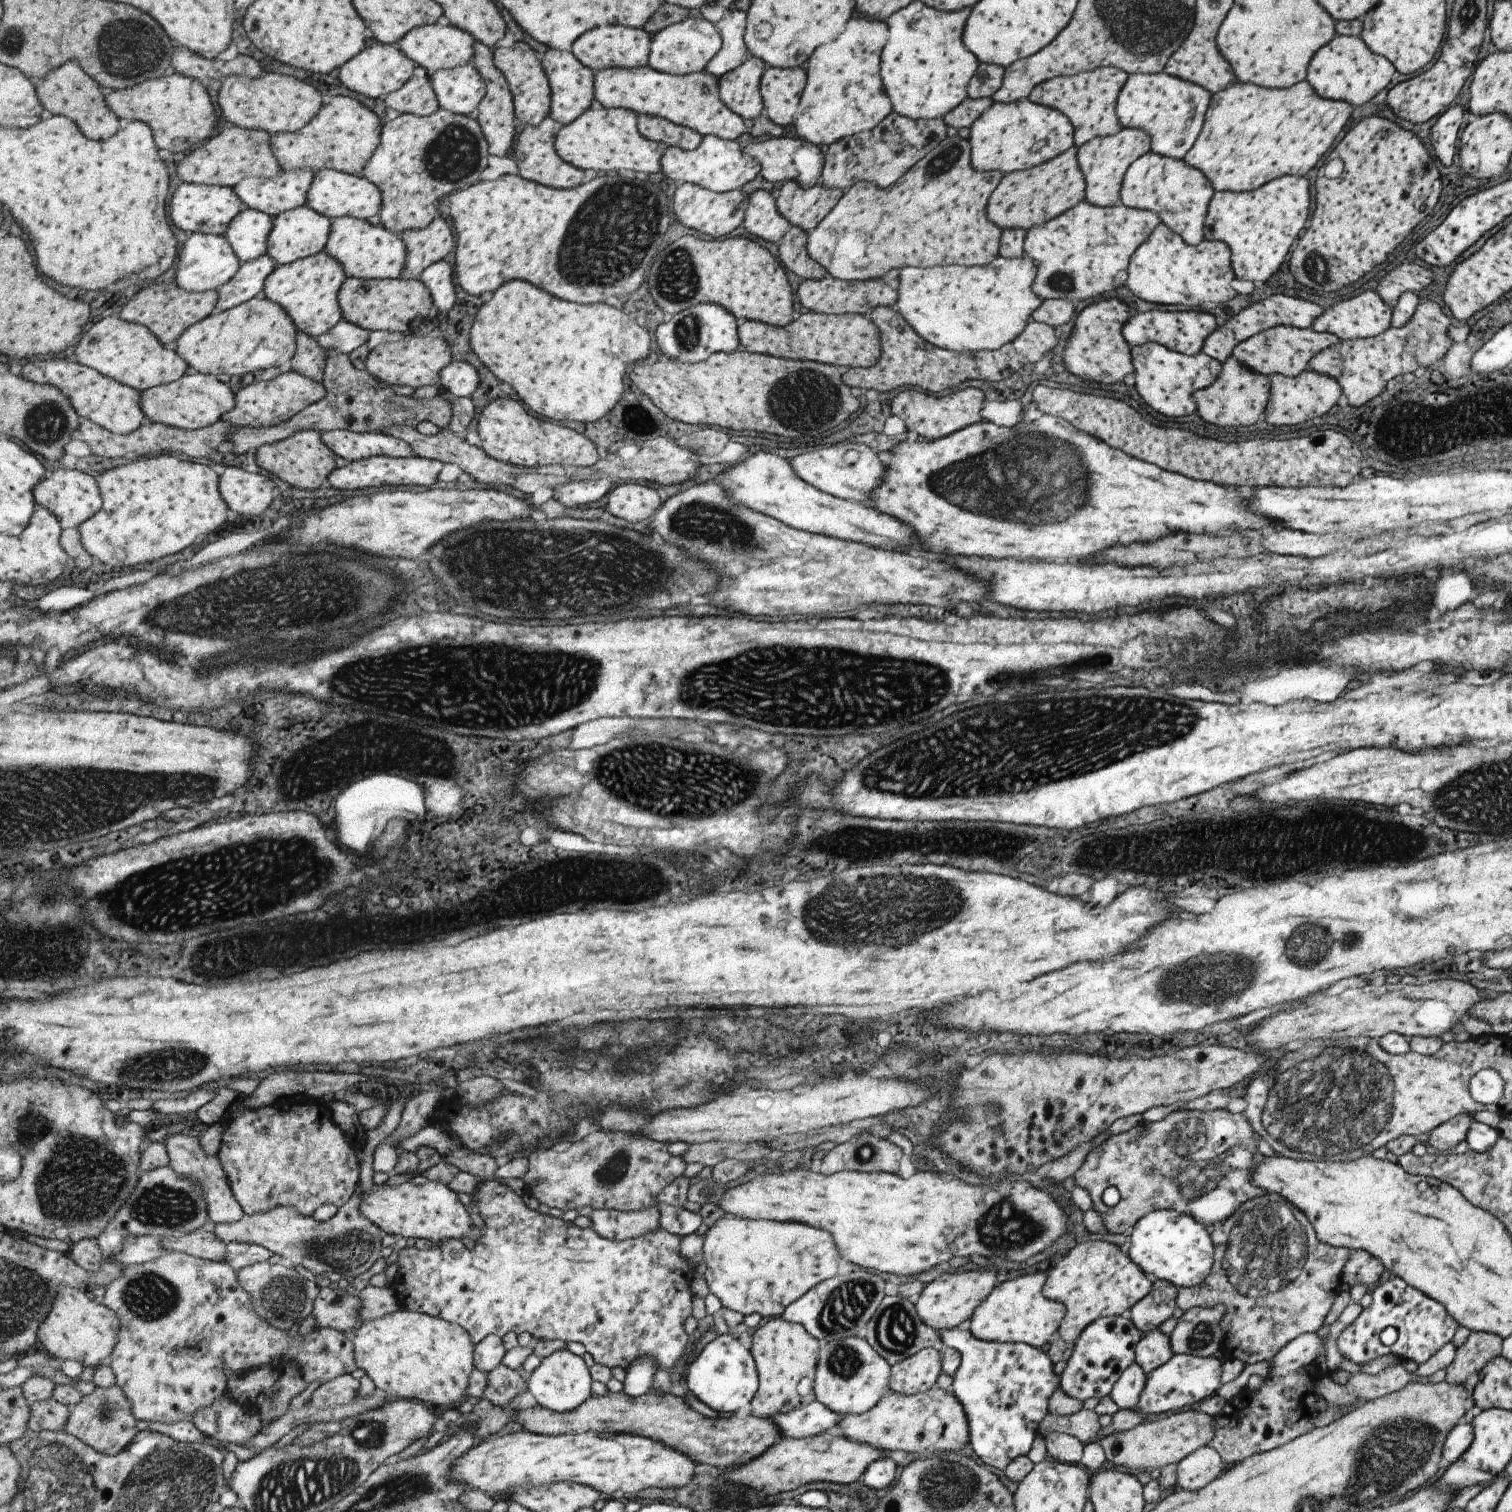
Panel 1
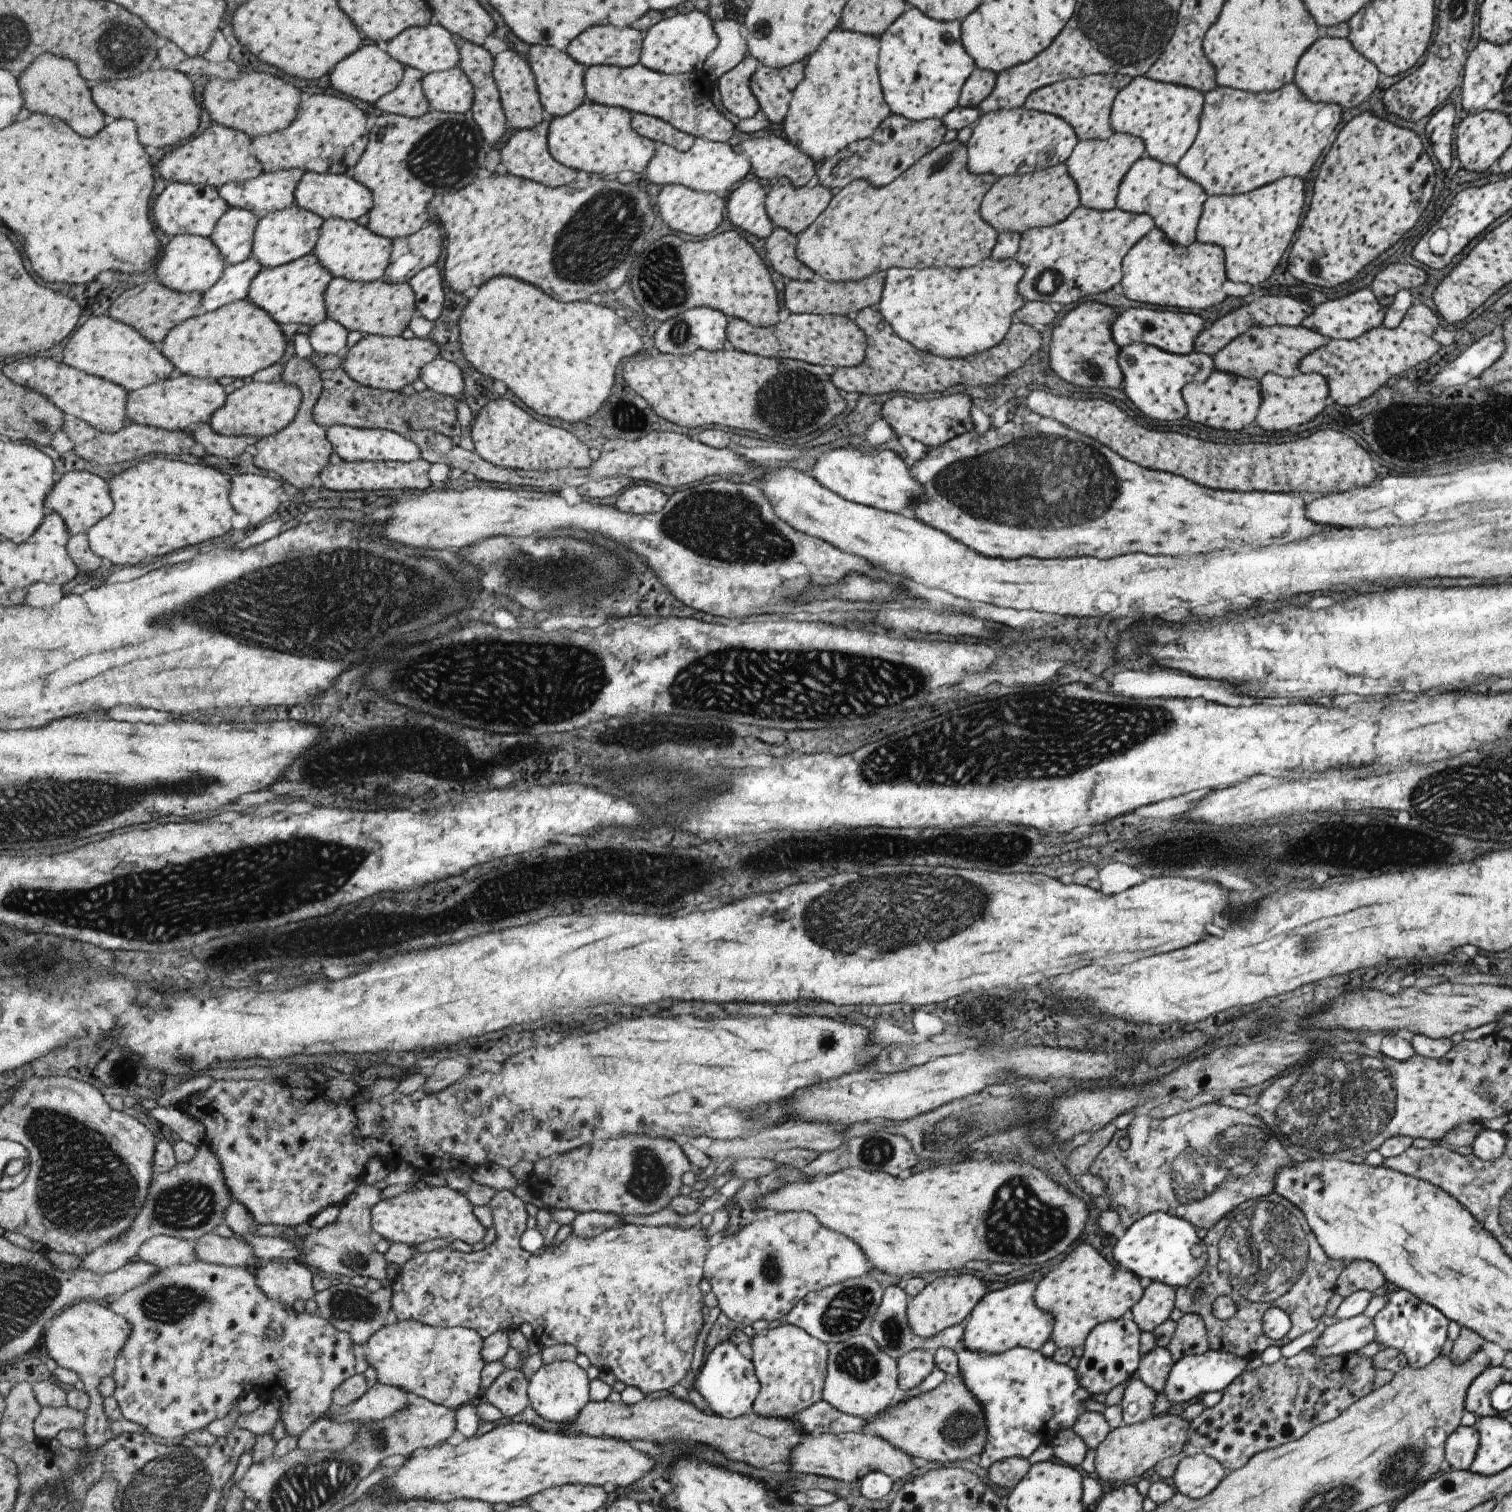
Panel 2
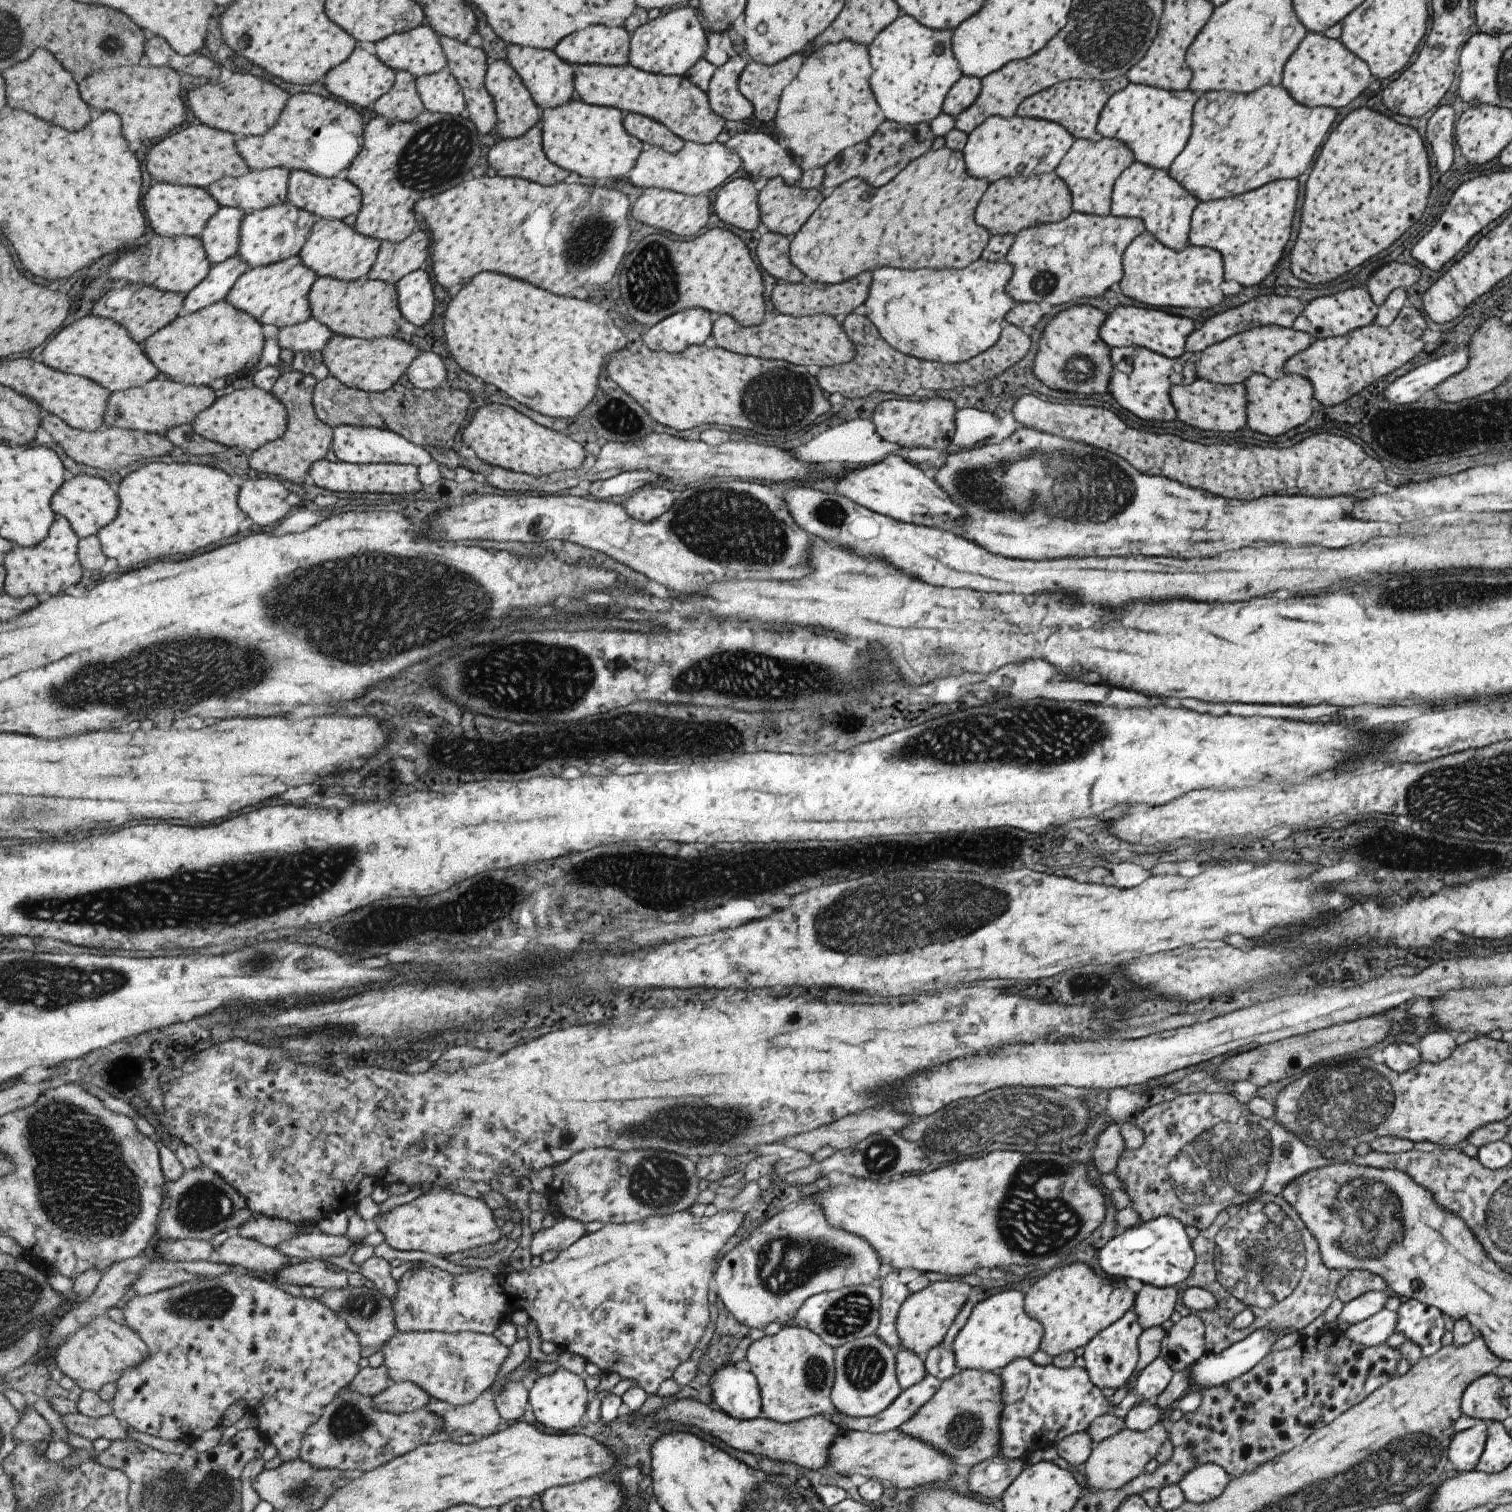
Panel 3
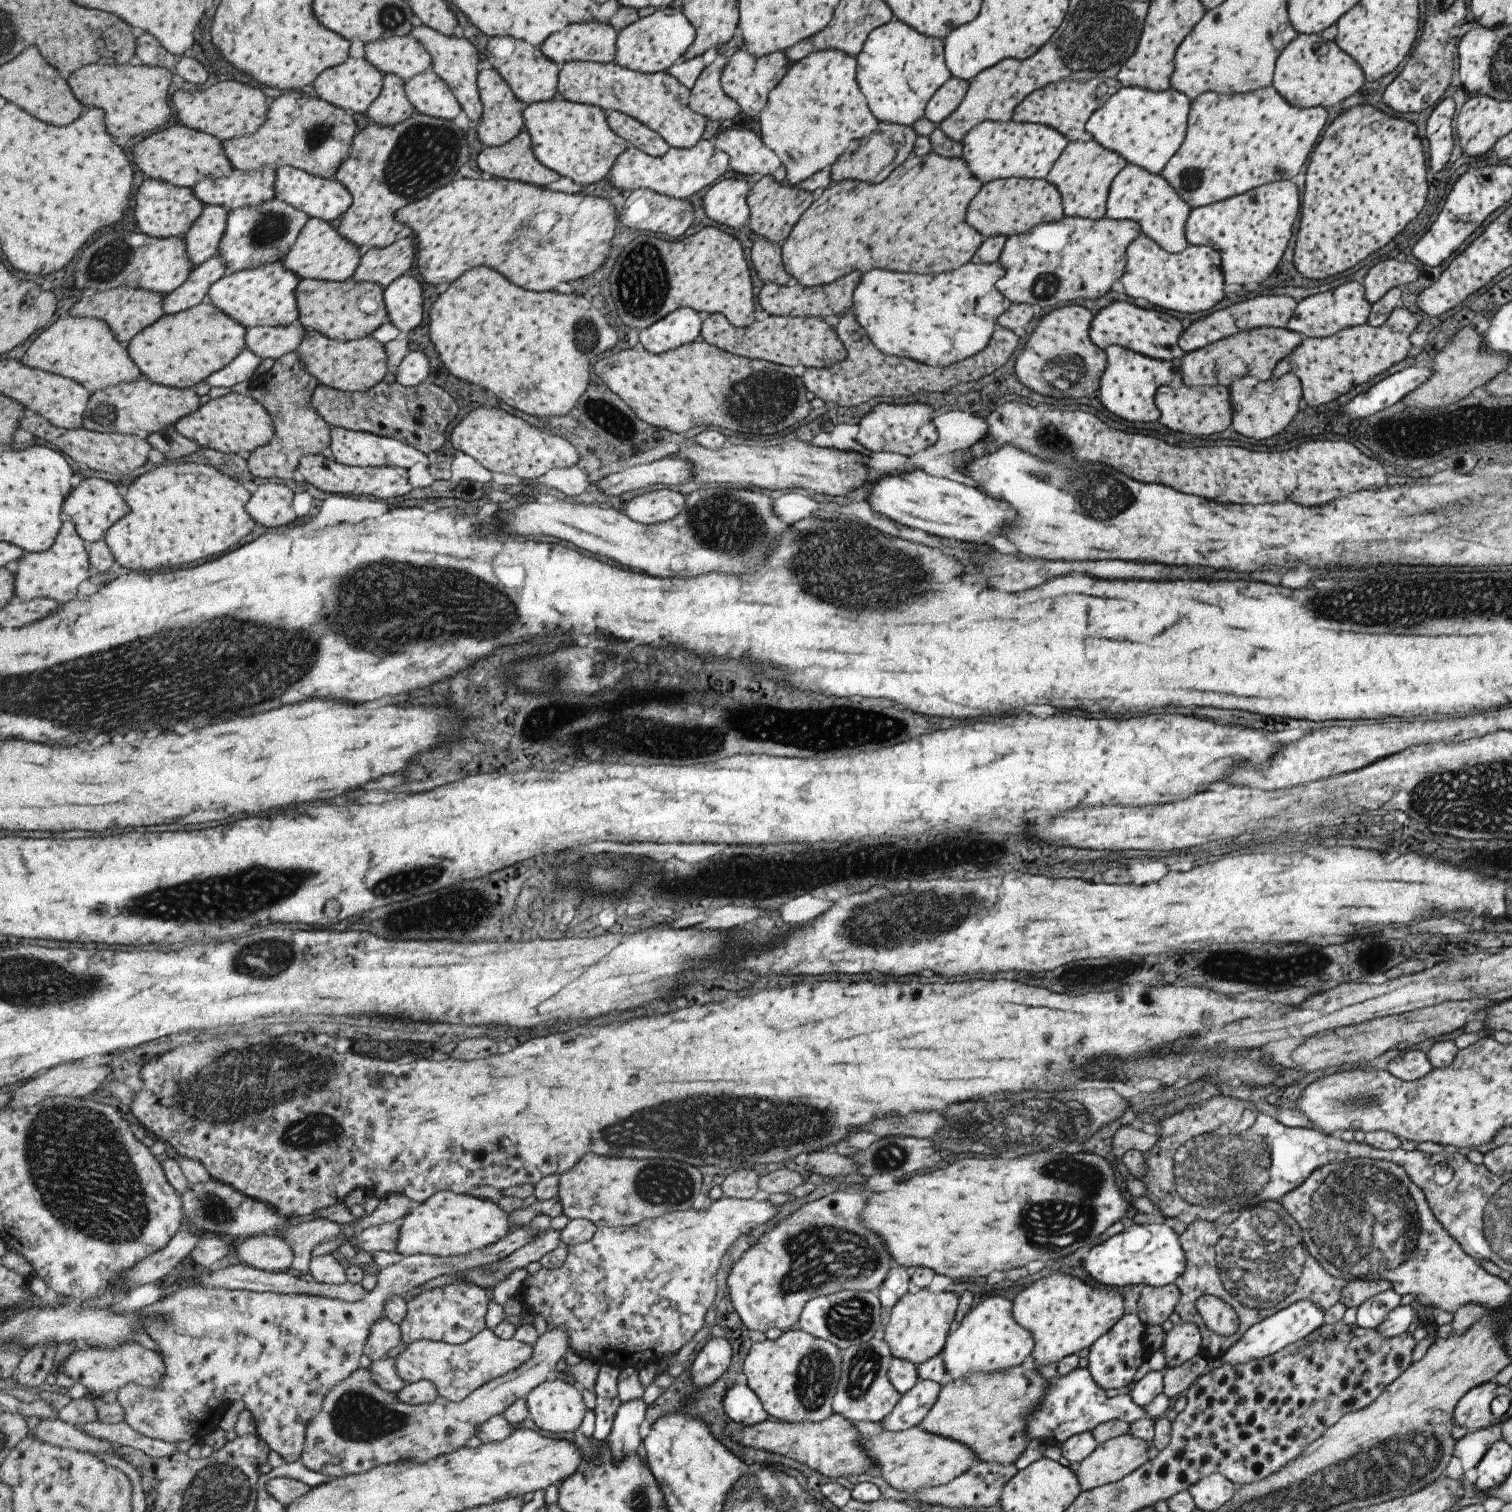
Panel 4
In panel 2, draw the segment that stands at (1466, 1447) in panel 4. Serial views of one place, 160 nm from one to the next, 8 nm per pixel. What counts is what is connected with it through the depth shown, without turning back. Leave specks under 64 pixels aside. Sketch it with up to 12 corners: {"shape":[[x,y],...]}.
{"shape":[[1459,1425],[1444,1444],[1451,1470],[1467,1471],[1478,1447],[1475,1426]]}

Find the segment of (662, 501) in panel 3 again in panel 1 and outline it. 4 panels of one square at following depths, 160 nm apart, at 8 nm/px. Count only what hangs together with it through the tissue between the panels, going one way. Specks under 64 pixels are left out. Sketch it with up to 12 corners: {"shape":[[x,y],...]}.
{"shape":[[617,483],[607,512],[641,522],[658,508],[653,488]]}

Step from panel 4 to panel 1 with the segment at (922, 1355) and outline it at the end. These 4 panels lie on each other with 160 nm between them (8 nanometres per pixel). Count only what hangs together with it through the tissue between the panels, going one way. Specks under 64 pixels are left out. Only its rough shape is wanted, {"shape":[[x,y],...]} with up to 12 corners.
{"shape":[[997,1267],[947,1272],[914,1304],[933,1330],[956,1327],[993,1290]]}

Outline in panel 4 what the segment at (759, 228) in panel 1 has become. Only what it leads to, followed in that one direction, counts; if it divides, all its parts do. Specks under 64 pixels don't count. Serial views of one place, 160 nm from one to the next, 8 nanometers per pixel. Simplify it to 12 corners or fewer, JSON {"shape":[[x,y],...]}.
{"shape":[[725,178],[701,206],[713,222],[737,228],[749,218],[745,180]]}

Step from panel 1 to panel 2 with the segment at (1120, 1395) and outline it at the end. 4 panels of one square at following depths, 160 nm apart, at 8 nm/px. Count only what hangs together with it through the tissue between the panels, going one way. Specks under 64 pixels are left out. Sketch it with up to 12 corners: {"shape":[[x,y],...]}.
{"shape":[[1135,1375],[1118,1402],[1124,1424],[1151,1417],[1156,1392]]}

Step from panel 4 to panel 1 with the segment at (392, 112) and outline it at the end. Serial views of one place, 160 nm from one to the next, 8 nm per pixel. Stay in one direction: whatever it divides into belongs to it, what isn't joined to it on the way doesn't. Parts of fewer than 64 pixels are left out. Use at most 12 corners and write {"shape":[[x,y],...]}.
{"shape":[[421,65],[387,108],[422,117],[441,108],[431,74]]}

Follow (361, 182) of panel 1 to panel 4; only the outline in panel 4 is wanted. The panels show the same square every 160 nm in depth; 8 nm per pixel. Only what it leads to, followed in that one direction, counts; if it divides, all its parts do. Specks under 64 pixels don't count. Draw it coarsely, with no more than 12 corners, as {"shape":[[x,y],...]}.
{"shape":[[277,170],[276,199],[326,222],[353,205],[341,182]]}

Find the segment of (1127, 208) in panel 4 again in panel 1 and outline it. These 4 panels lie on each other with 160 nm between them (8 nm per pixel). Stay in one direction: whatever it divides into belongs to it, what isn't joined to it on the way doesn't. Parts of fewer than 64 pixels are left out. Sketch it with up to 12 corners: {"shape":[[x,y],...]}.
{"shape":[[1149,150],[1119,202],[1155,213],[1185,244],[1204,239],[1211,183]]}

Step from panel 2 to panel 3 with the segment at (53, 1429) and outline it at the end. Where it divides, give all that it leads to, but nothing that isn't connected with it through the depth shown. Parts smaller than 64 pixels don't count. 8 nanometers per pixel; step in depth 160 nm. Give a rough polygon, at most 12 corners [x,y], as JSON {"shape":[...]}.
{"shape":[[74,1412],[63,1417],[73,1434],[91,1442],[129,1439],[114,1414],[93,1418]]}

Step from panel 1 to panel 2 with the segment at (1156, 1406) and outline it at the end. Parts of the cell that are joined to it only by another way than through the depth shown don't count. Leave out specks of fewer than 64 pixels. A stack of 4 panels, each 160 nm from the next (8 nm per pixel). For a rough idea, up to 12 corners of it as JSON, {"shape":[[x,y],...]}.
{"shape":[[1209,1350],[1171,1365],[1159,1393],[1172,1405],[1221,1391],[1247,1361]]}

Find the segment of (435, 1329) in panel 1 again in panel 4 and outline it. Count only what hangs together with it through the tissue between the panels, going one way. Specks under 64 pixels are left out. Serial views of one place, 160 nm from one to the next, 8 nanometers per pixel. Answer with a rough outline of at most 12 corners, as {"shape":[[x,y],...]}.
{"shape":[[487,1328],[459,1345],[407,1345],[408,1383],[461,1402],[532,1359],[531,1344]]}

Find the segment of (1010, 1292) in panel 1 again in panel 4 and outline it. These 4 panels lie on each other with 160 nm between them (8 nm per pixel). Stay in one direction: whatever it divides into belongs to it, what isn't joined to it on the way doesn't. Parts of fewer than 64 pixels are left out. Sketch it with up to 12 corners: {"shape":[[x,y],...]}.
{"shape":[[995,1294],[945,1338],[955,1380],[1021,1365],[1033,1340]]}

